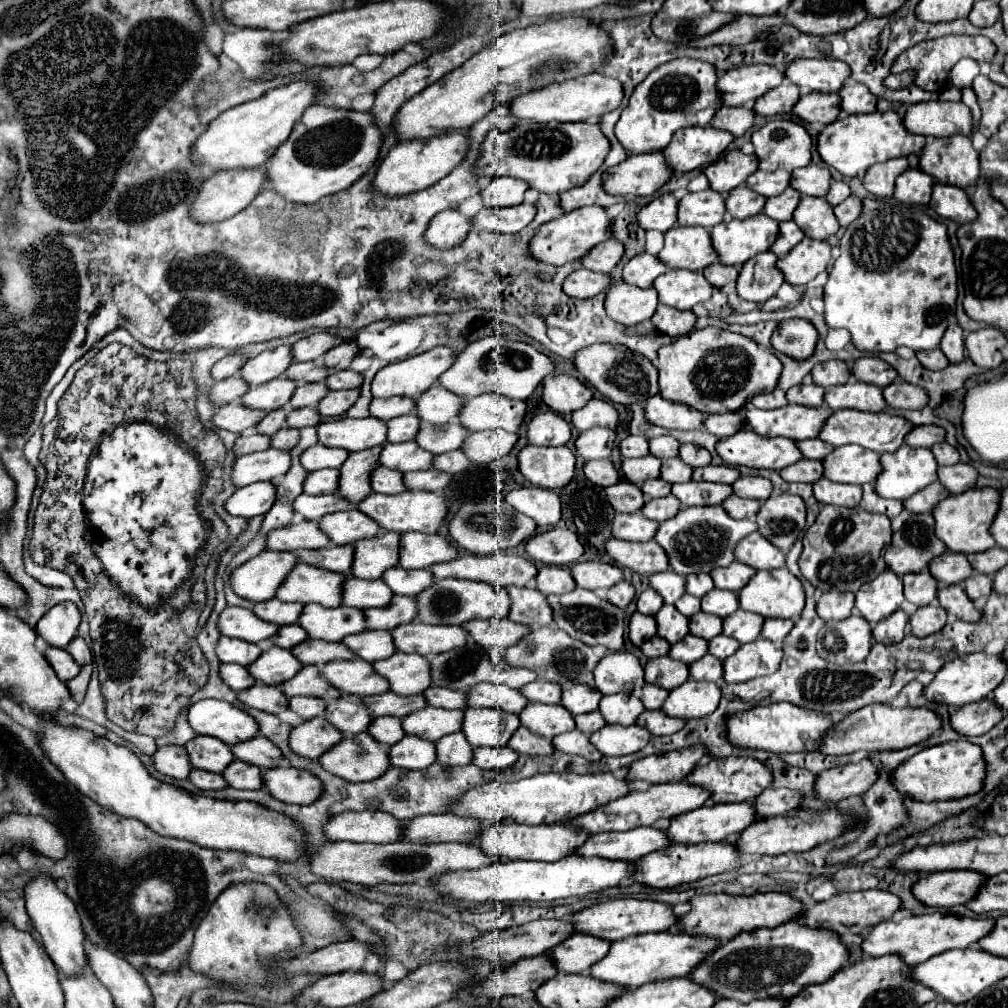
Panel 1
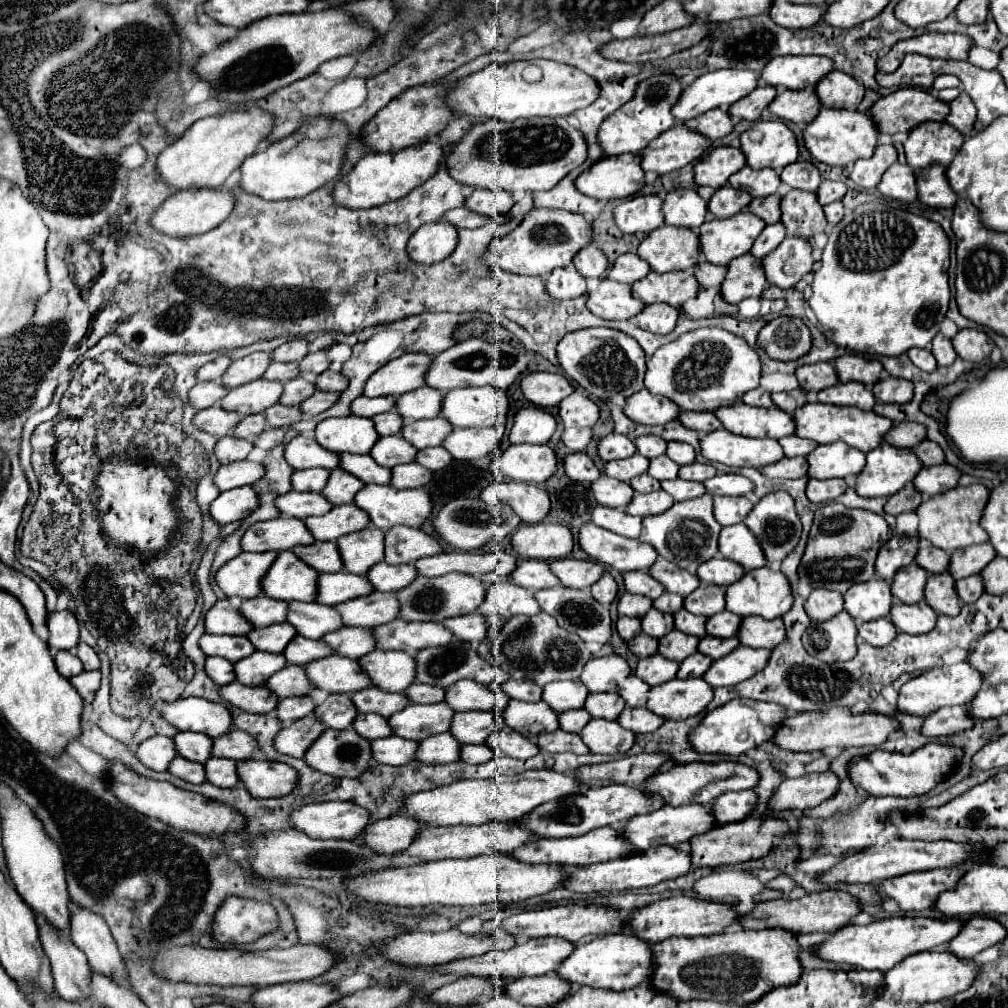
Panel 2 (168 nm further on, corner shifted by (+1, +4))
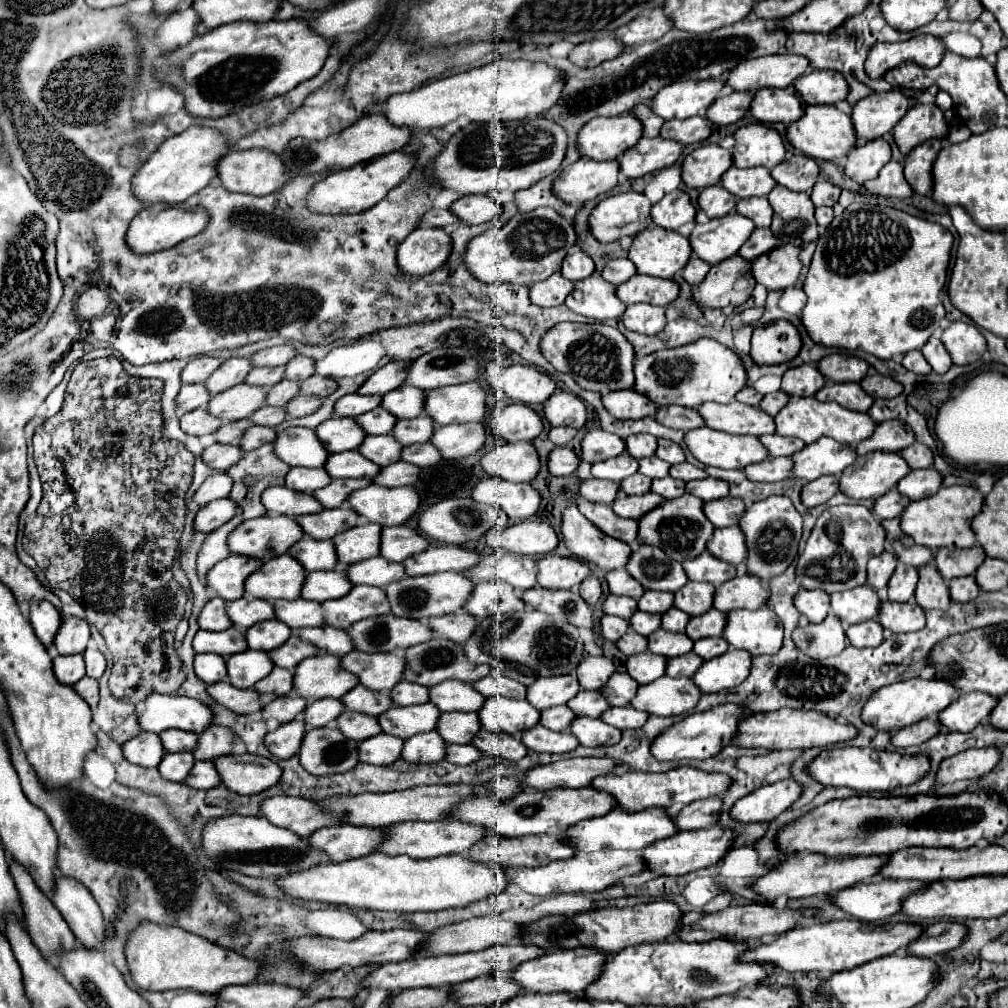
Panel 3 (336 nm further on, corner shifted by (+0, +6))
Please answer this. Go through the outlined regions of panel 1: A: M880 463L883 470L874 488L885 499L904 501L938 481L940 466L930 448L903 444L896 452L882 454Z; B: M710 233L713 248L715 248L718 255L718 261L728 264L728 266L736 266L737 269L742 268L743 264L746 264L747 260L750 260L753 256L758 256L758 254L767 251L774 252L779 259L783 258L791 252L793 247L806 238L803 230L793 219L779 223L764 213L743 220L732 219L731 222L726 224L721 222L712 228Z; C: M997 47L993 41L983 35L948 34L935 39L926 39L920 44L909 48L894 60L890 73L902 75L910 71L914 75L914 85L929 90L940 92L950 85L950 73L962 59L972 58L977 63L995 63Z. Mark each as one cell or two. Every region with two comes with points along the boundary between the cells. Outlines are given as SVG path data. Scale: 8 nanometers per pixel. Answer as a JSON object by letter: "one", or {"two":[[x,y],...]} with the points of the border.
{"A":"one","B":{"two":[[780,223],[778,225],[778,236],[770,246],[770,250]]},"C":"one"}

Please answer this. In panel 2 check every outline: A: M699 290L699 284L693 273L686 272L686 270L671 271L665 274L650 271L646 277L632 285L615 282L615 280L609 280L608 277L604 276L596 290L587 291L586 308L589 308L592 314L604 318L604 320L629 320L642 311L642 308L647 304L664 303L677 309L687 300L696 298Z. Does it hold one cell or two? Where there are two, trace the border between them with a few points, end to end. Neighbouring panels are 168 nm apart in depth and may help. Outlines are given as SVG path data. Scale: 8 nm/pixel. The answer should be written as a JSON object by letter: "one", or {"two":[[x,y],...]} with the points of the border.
{"A":{"two":[[631,285],[630,294],[645,304]]}}

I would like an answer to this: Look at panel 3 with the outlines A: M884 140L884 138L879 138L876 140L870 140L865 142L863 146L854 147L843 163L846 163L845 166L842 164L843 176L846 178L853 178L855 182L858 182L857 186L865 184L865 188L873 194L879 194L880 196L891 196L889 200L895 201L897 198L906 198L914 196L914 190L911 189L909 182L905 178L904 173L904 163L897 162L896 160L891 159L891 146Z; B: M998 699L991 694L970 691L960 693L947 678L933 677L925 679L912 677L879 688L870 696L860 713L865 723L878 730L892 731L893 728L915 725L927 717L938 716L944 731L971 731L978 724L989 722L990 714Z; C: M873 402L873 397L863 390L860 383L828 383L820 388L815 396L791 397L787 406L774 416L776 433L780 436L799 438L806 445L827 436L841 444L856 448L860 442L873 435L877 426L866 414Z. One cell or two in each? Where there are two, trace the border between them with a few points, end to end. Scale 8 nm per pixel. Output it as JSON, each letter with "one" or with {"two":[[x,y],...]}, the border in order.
{"A":{"two":[[891,160],[878,171],[874,178],[868,179],[864,183]]},"B":{"two":[[959,692],[948,705],[936,715]]},"C":{"two":[[814,397],[821,401],[835,401],[851,410],[865,413]]}}

